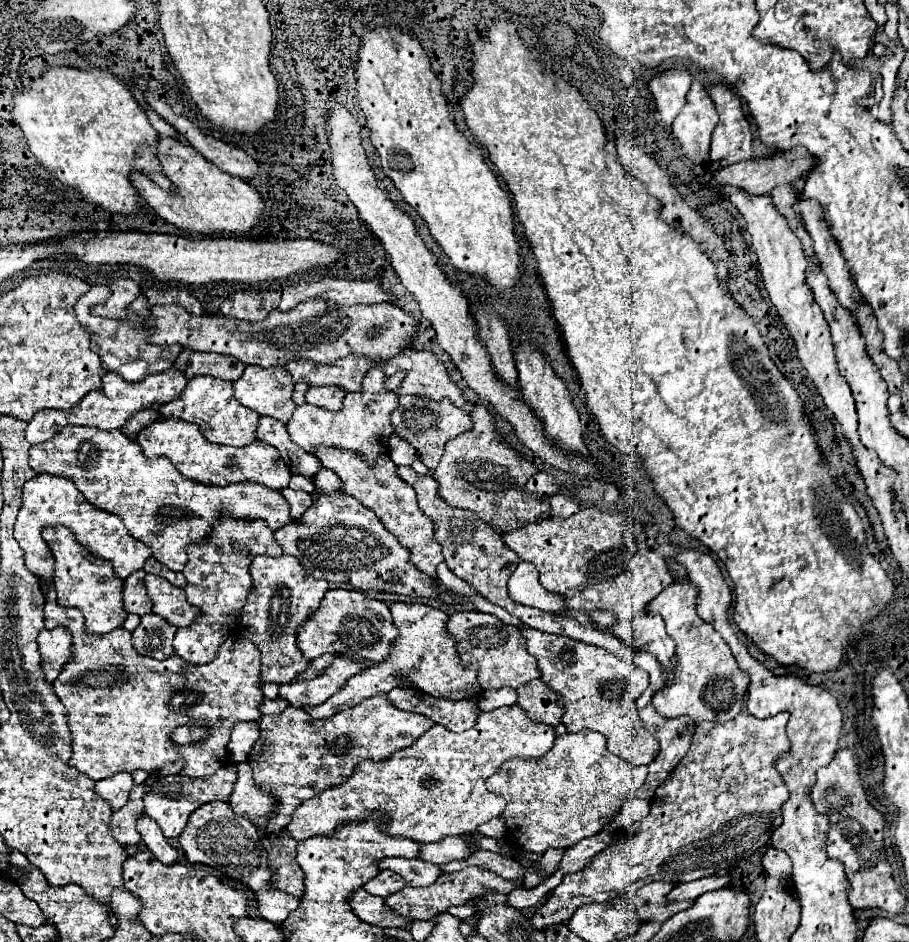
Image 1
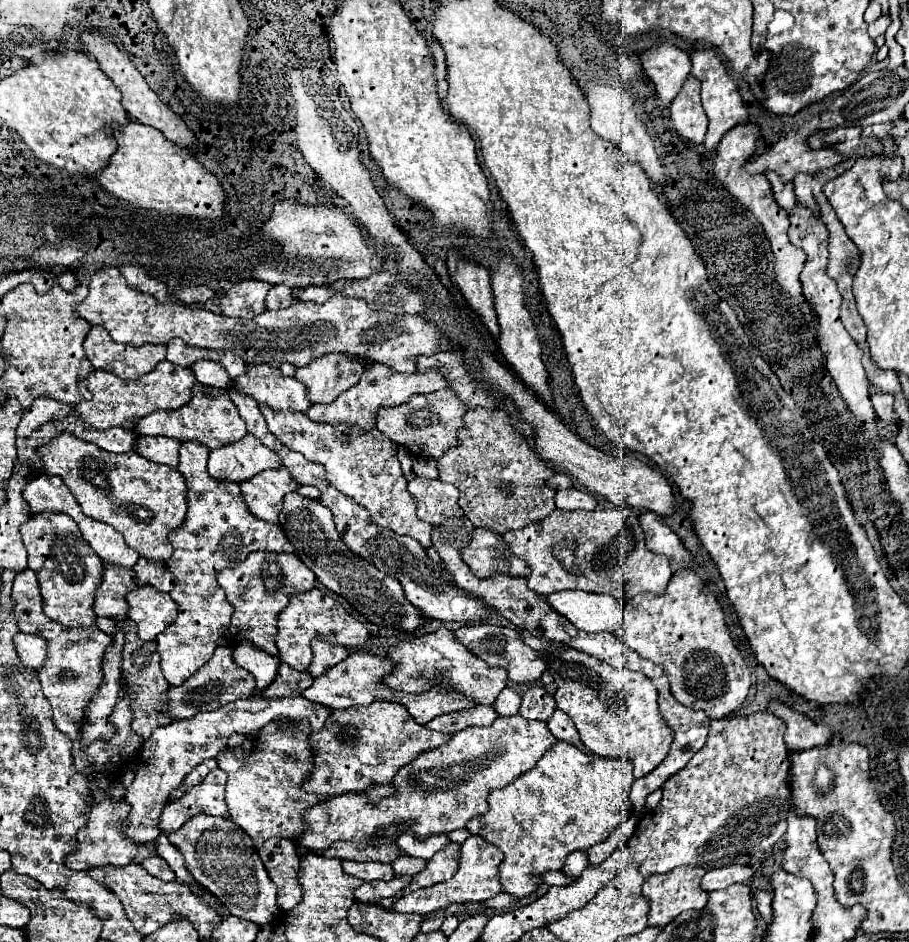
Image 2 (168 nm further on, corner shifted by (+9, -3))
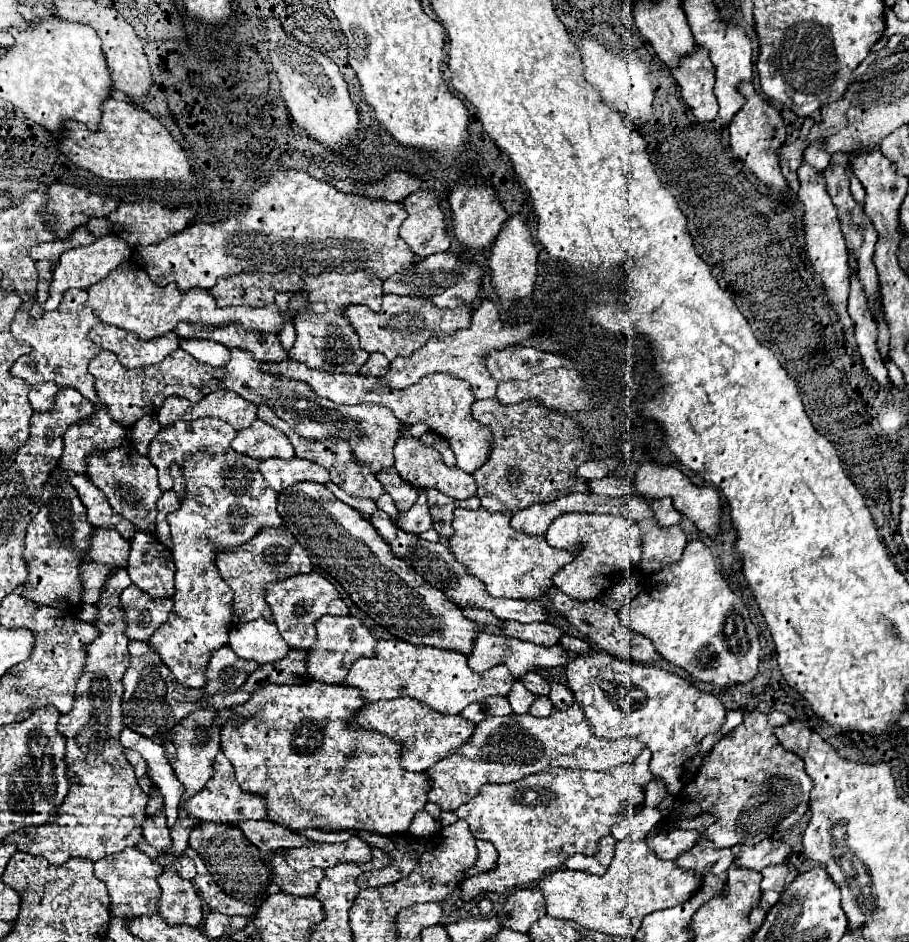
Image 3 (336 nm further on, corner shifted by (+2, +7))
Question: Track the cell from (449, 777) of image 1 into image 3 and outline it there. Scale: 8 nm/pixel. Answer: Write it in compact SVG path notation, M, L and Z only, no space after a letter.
M578 705L566 711L554 711L544 719L530 713L488 717L476 725L474 735L462 743L460 749L452 751L426 771L430 779L428 801L436 803L442 811L456 811L460 805L476 797L486 783L514 783L532 773L548 771L548 767L602 771L622 763L634 763L640 749L644 749L644 745L634 737L618 741L594 737L588 719Z

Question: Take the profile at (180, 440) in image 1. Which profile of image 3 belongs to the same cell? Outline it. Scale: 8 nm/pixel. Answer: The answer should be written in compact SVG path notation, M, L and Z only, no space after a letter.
M258 419L248 429L238 431L236 439L232 441L232 449L236 453L244 453L258 461L266 461L270 457L280 457L280 459L294 457L294 449L288 437L282 431Z

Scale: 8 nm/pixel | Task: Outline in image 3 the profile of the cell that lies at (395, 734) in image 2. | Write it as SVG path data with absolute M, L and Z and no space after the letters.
M396 697L396 699L382 699L378 703L364 703L362 709L358 709L350 717L350 725L366 731L380 731L382 735L390 735L392 741L402 745L400 763L408 771L426 771L430 769L438 759L450 755L458 745L470 739L474 733L472 721L466 721L458 715L442 715L432 713L422 703L414 701L412 697Z

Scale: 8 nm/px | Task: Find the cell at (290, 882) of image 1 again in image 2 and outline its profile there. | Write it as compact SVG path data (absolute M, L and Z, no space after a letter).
M273 837L261 845L259 855L271 881L277 885L279 909L291 911L303 897L301 885L297 881L299 855L295 851L295 843L291 839Z

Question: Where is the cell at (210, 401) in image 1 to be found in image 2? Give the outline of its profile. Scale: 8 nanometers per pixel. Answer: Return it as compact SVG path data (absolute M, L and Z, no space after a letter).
M201 383L193 387L193 397L187 405L173 411L155 411L143 417L137 425L137 431L141 435L163 435L177 441L201 441L211 449L231 445L247 435L245 421L239 417L239 411L235 403L229 399L227 389L215 389Z

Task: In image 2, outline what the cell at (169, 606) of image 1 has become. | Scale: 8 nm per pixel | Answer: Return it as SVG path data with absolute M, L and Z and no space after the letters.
M151 587L133 589L127 595L127 605L127 617L137 625L137 635L143 641L153 641L177 615L177 603L169 593L159 593Z

